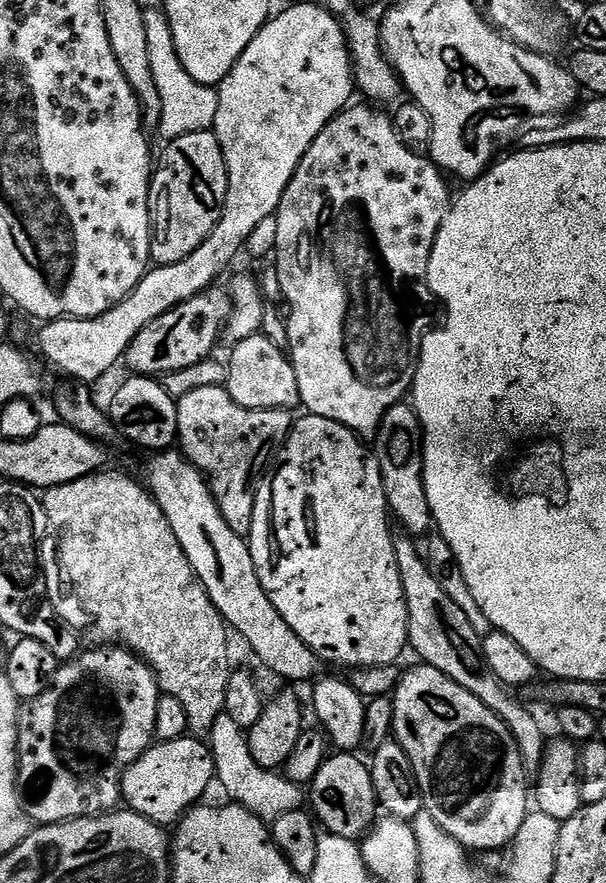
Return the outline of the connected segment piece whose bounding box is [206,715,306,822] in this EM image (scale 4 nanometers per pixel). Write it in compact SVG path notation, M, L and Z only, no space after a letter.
M219 716L206 734L206 743L212 749L216 780L233 804L250 810L259 820L271 822L282 818L282 814L301 811L306 804L306 792L299 784L291 784L287 776L271 768L263 768L254 762L248 749L245 729L238 726L229 716Z

